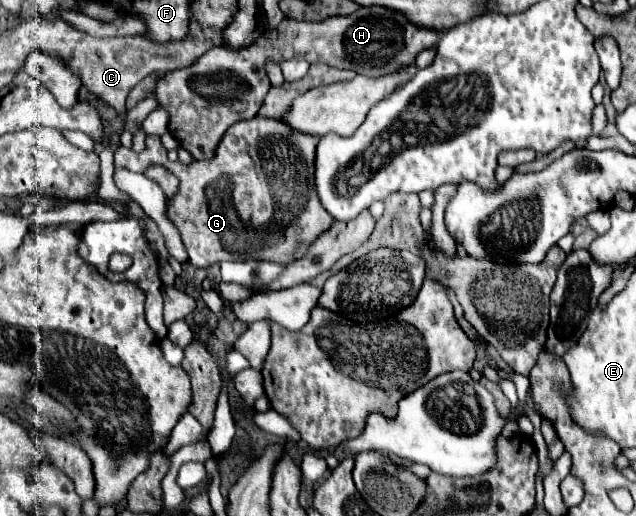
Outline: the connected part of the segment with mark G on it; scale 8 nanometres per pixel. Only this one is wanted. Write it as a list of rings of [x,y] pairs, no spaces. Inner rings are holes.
[[[252,118],[234,124],[218,144],[218,152],[212,160],[194,160],[192,164],[170,162],[158,136],[146,138],[146,148],[134,152],[120,146],[114,154],[114,168],[126,168],[130,172],[144,174],[150,166],[164,166],[178,180],[178,192],[168,198],[168,220],[180,232],[190,262],[198,268],[210,268],[224,260],[288,260],[298,238],[316,240],[320,232],[328,230],[334,218],[322,208],[314,190],[314,148],[318,138],[294,132],[280,120]]]

